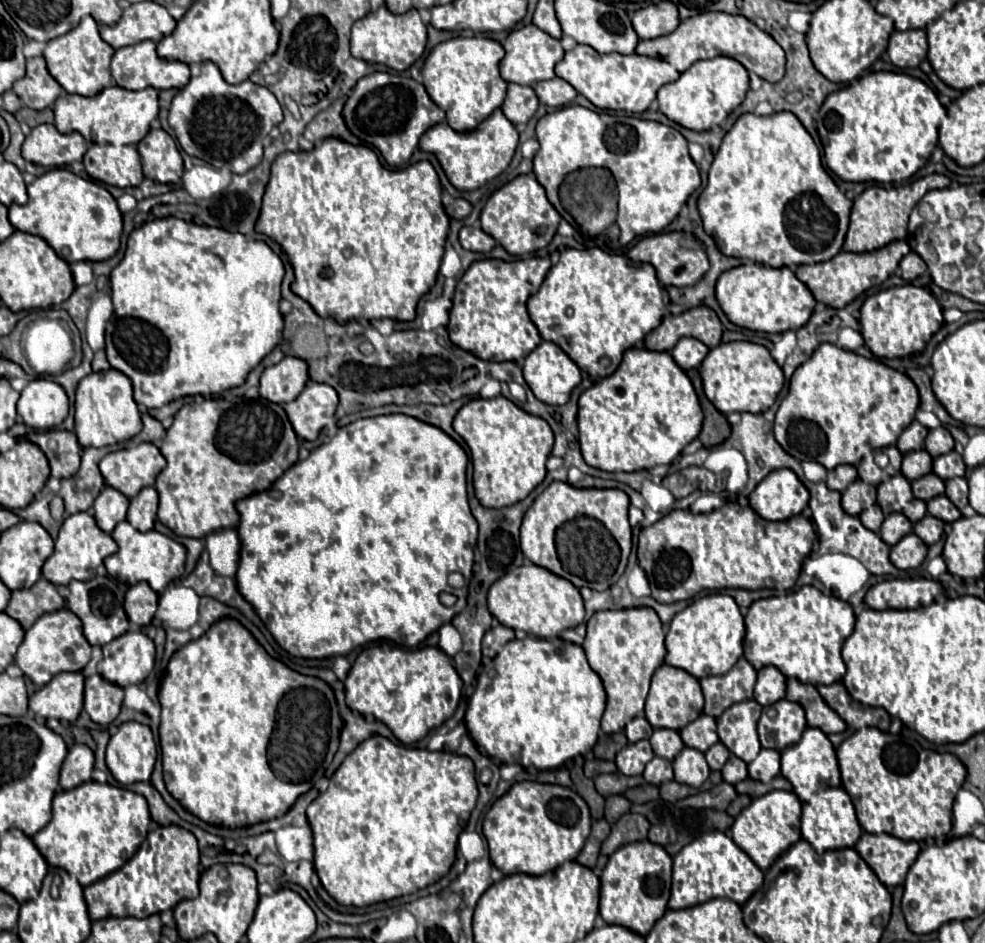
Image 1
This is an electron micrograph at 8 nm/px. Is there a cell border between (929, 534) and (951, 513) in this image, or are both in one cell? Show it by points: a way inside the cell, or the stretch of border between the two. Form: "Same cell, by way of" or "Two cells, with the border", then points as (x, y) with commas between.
Two cells, with the border (927, 513), (931, 514), (932, 516), (935, 516), (936, 518), (939, 518), (940, 520), (943, 520), (945, 523)

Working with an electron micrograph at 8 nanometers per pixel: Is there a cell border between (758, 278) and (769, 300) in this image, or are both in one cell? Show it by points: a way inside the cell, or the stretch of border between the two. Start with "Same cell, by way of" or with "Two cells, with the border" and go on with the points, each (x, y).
Same cell, by way of (774, 287)

